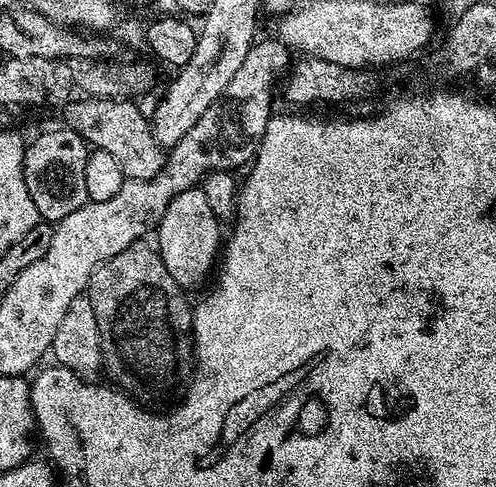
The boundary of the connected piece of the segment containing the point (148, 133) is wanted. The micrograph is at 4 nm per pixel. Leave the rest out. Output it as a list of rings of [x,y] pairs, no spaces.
[[[79,98],[76,104],[71,104],[67,108],[66,127],[71,128],[79,136],[87,141],[92,149],[100,148],[105,150],[105,154],[113,154],[117,158],[117,163],[121,166],[124,177],[129,180],[152,180],[161,174],[161,170],[167,165],[167,152],[159,144],[154,136],[148,113],[143,113],[135,105],[136,101],[131,98]]]

